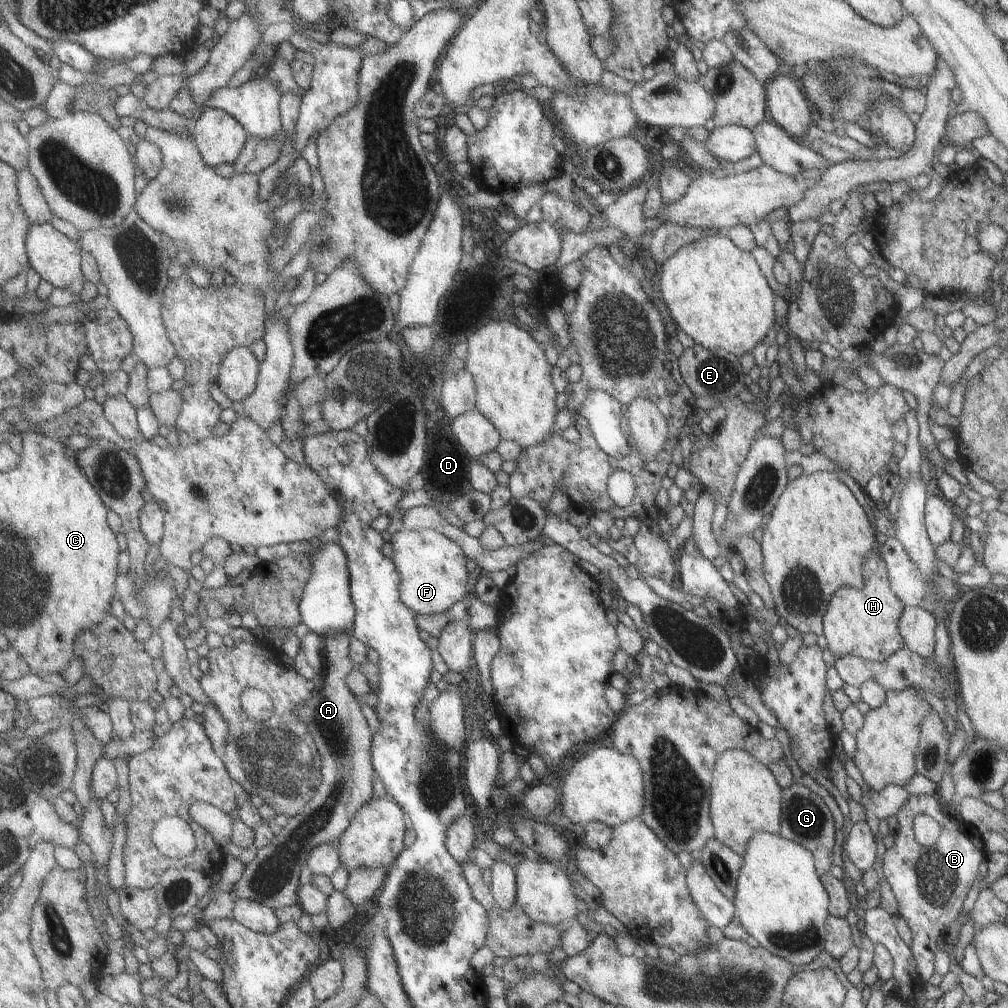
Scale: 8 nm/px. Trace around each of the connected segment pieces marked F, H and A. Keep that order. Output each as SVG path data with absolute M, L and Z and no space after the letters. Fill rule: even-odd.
M405 526L391 536L393 548L392 559L400 570L402 581L400 582L400 596L405 604L409 605L419 616L434 615L448 611L453 604L467 598L467 586L469 586L469 568L467 568L467 555L464 549L456 541L451 540L444 533L433 529L409 530Z
M873 550L861 565L864 582L860 589L839 587L829 599L822 618L826 648L835 658L853 655L866 661L883 662L904 646L897 621L904 604L888 588L883 559Z
M310 631L301 640L306 660L315 670L313 680L316 682L316 690L307 701L294 707L294 715L297 720L303 720L316 740L317 748L322 756L323 778L313 800L297 816L289 818L281 832L275 835L275 838L267 846L258 849L256 857L245 866L240 879L232 886L232 894L237 899L254 900L275 910L297 903L301 886L299 883L301 882L299 880L301 868L308 863L309 853L317 845L331 843L336 837L339 840L359 810L374 797L373 784L375 782L373 782L373 778L376 774L372 763L374 734L369 728L369 722L367 722L363 710L361 710L359 698L351 692L346 683L347 675L355 668L350 659L350 638L351 631L341 635L336 633L322 635Z

